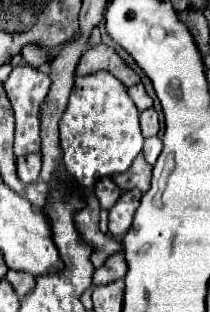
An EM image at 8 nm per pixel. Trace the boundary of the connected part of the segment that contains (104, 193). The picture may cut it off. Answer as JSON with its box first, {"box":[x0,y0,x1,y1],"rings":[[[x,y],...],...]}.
{"box":[94,178,122,210],"rings":[[[102,178],[100,182],[96,182],[94,192],[96,192],[96,196],[100,200],[100,206],[104,210],[110,210],[116,204],[116,200],[120,198],[120,194],[122,194],[120,188],[112,182],[112,178]]]}

